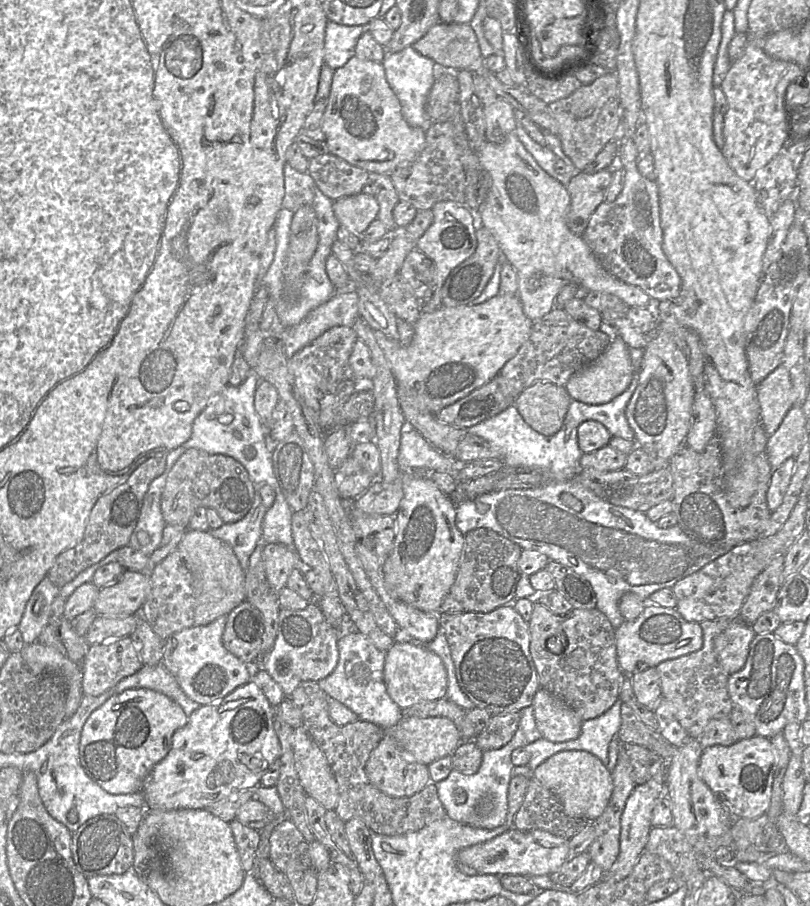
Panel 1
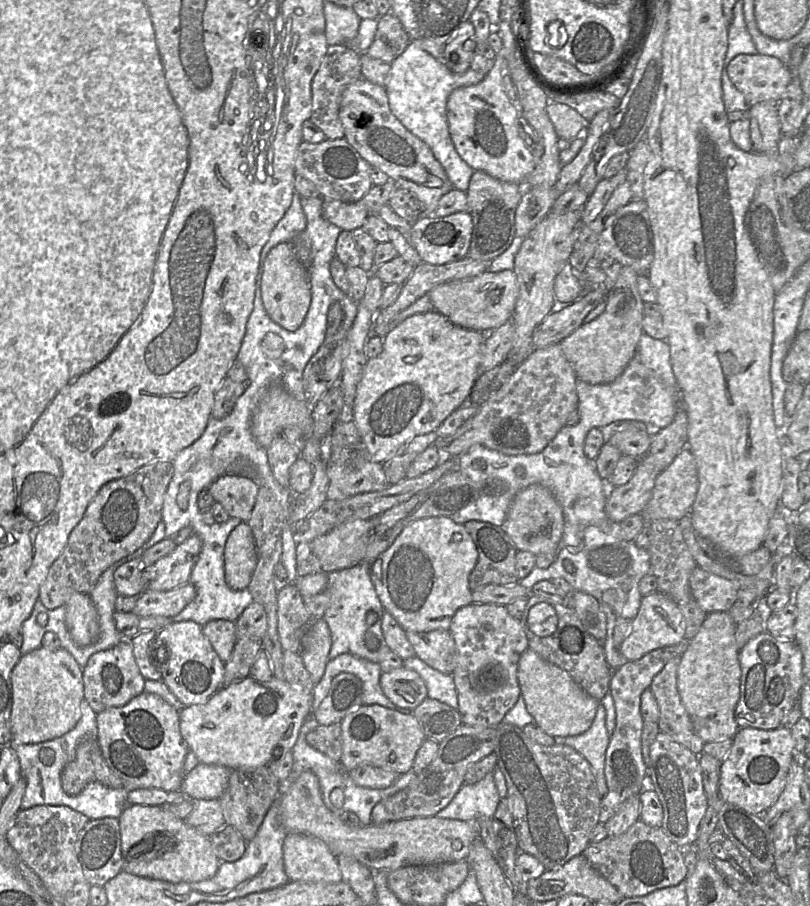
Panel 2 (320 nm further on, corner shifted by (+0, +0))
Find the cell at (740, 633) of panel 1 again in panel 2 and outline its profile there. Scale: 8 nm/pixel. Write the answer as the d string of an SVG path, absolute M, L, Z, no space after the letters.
M728 612L707 614L697 634L690 639L677 670L677 689L695 733L704 743L733 738L739 727L735 708L740 697L741 667L735 640L736 624Z

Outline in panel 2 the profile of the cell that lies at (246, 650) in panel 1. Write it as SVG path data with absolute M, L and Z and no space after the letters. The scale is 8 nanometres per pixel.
M211 620L202 626L202 632L219 658L228 661L237 642L235 622Z

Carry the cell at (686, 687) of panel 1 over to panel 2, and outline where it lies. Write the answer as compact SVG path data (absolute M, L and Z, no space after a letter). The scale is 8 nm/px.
M676 656L671 659L653 678L650 689L659 707L660 732L699 756L705 743L695 733L677 689L677 670L681 658Z

